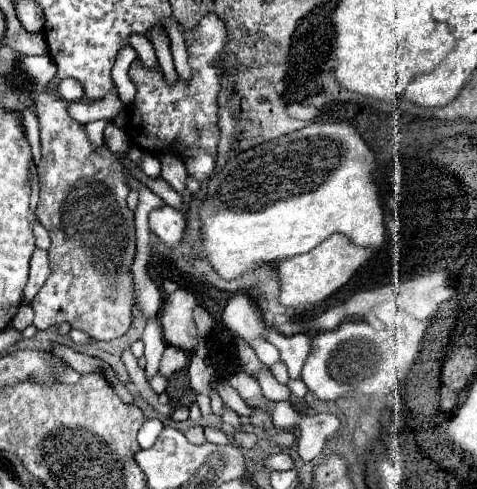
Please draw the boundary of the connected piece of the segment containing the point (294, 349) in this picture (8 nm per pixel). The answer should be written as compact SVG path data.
M268 328L268 342L272 342L280 350L282 362L286 364L290 378L300 378L300 370L302 370L304 360L308 358L308 352L310 352L308 334L284 336L282 332Z

